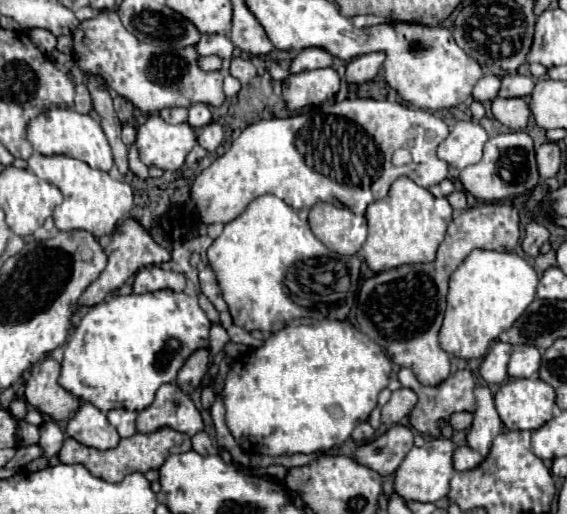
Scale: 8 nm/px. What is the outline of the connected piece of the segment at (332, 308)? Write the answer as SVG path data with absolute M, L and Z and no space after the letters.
M273 194L257 196L241 216L227 222L221 236L209 246L207 258L215 270L223 300L229 306L233 324L245 330L261 332L279 332L297 318L315 318L315 320L345 320L359 286L359 256L341 256L323 246L311 232L309 224L299 218L299 214L279 200Z

